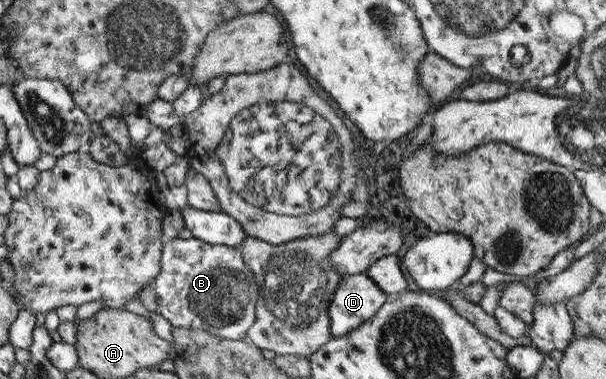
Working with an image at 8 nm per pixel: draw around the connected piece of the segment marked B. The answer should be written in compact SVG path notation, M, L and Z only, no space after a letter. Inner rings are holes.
M171 239L162 246L161 271L153 279L151 287L155 294L155 313L165 318L171 327L203 329L217 337L241 339L247 329L255 322L255 301L257 301L257 282L254 275L242 262L239 248L225 245L212 245L199 239Z

